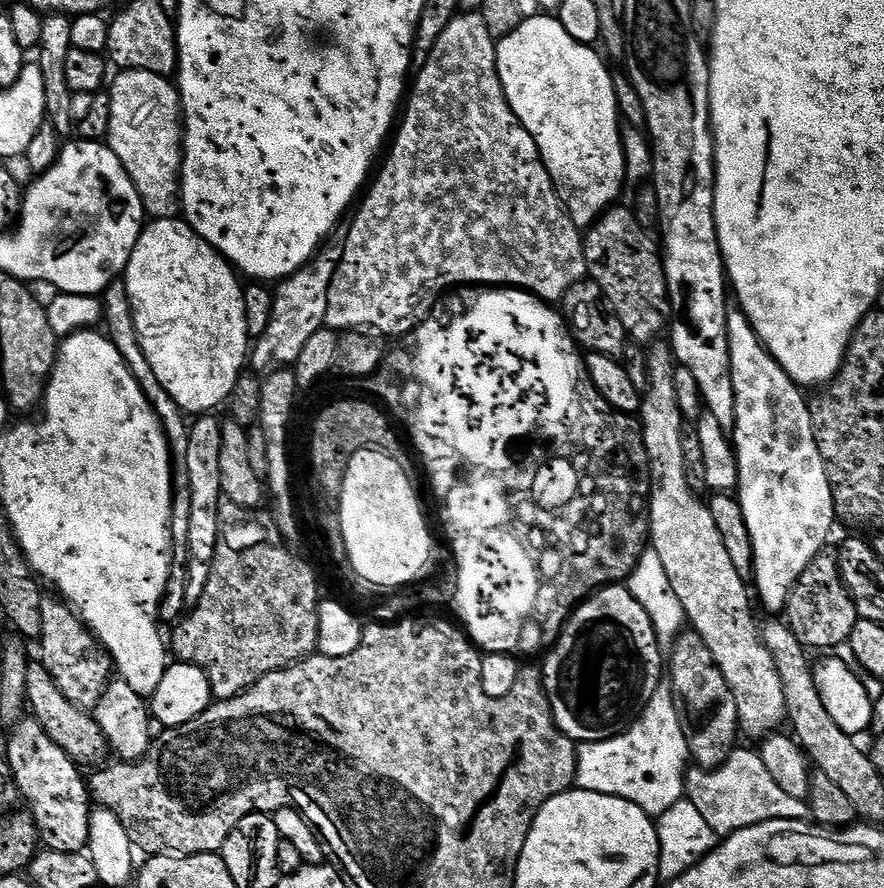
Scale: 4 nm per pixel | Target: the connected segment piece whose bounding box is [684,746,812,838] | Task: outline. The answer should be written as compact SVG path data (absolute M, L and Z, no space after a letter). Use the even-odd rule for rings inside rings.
M743 746L733 750L721 768L693 767L687 773L684 790L687 800L694 802L702 818L706 818L710 830L714 830L720 838L733 836L738 830L746 830L771 820L812 820L807 800L786 794L786 790L774 782L770 770L766 770L759 751L752 749L751 752Z

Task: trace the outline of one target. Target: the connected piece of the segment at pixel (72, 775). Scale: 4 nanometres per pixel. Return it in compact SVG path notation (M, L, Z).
M35 718L17 719L12 730L6 749L12 782L34 818L40 844L50 852L84 852L94 811L86 776L84 780L83 774L76 769L77 761L42 730Z

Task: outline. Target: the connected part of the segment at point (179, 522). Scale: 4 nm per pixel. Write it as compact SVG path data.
M123 279L115 280L102 294L104 315L103 327L112 345L122 354L126 366L134 374L138 386L146 394L150 406L158 414L160 425L164 427L164 437L168 439L168 450L172 454L172 573L168 575L168 585L164 591L164 599L160 602L159 619L168 626L175 625L186 612L186 582L188 581L188 535L190 534L190 477L186 474L186 442L188 441L189 421L174 399L163 388L162 383L154 376L150 363L139 345L139 336L135 332L134 314L131 312L130 296Z

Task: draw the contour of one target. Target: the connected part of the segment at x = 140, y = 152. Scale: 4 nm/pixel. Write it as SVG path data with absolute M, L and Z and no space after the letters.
M120 70L110 80L110 130L106 141L118 154L118 162L130 174L142 198L145 213L152 220L170 219L181 211L180 167L184 161L184 125L180 111L180 93L167 76L150 74L146 70Z

